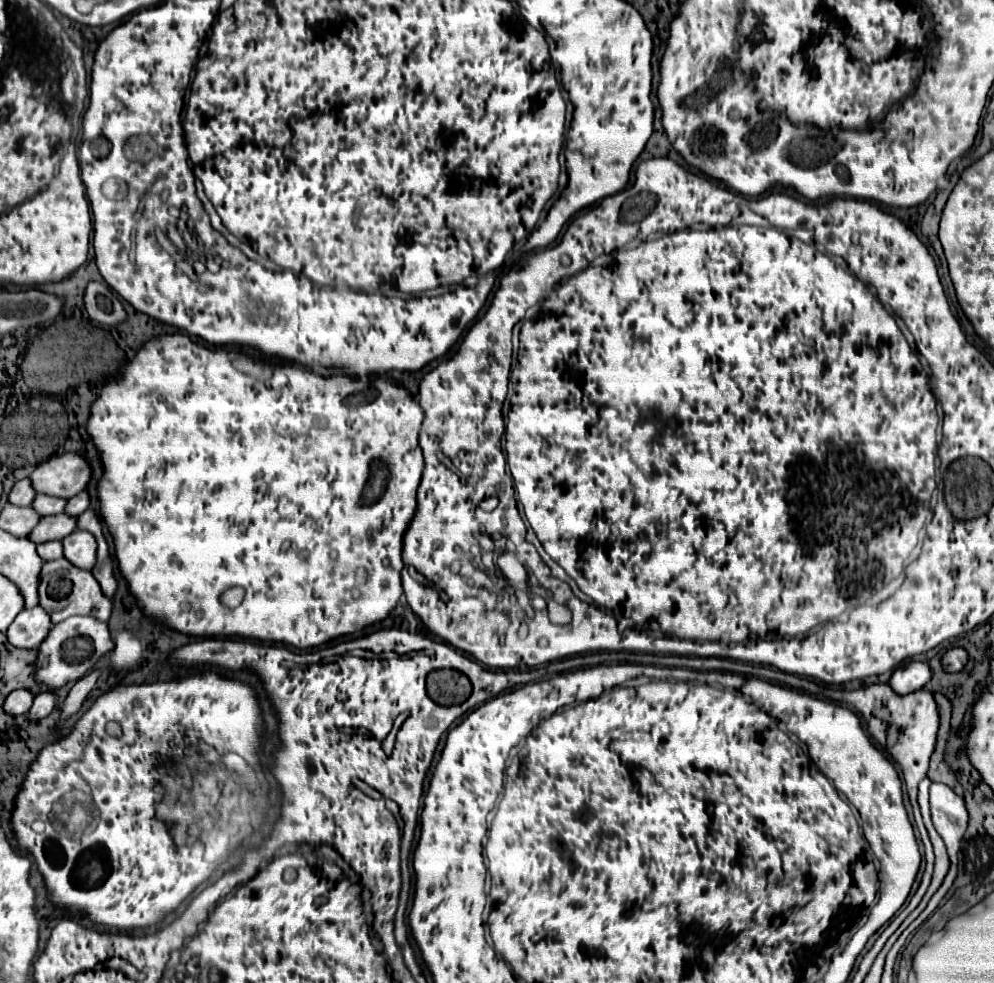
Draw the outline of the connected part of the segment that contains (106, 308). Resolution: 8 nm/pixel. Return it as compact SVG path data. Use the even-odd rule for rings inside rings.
M89 281L83 295L85 309L93 321L99 321L103 325L117 325L125 321L127 313L119 301L119 295L109 289L107 283Z

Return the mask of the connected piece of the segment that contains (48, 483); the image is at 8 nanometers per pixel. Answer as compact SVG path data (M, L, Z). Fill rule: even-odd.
M65 453L53 457L29 475L35 493L71 499L81 493L91 477L89 463L79 453Z

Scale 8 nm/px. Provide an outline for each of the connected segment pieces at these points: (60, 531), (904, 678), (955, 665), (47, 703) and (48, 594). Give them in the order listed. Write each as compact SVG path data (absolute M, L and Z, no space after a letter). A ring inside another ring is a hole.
M65 513L53 517L41 517L37 527L29 533L29 539L37 545L45 541L61 541L73 529L75 529L75 517L65 517Z
M909 661L895 669L889 685L897 695L907 695L923 689L929 679L931 679L931 669L925 661Z
M953 647L953 649L949 649L949 651L943 655L941 663L943 663L943 669L945 669L947 673L959 673L959 671L965 667L965 663L967 663L967 653L965 653L965 649L961 649L961 647Z
M49 691L39 693L33 699L33 705L31 705L29 713L27 713L27 719L29 721L39 721L39 719L47 717L53 711L53 707L55 707L55 693L49 693Z
M65 559L49 561L43 565L41 579L39 579L39 605L49 613L51 623L61 623L73 615L89 615L89 617L97 617L99 621L109 621L113 609L111 599L107 599L101 593L101 587L97 585L91 571L77 569L75 565L69 565L69 561ZM65 579L71 583L67 593L65 593Z

